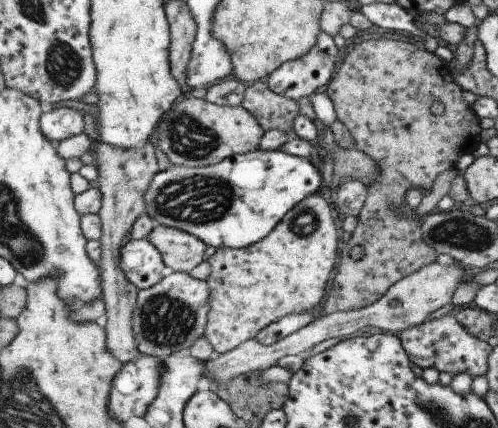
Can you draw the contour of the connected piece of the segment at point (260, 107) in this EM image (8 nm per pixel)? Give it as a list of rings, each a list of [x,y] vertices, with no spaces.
[[[266,81],[248,84],[242,106],[255,115],[264,130],[285,130],[294,136],[294,121],[301,113],[299,101],[275,93]]]

